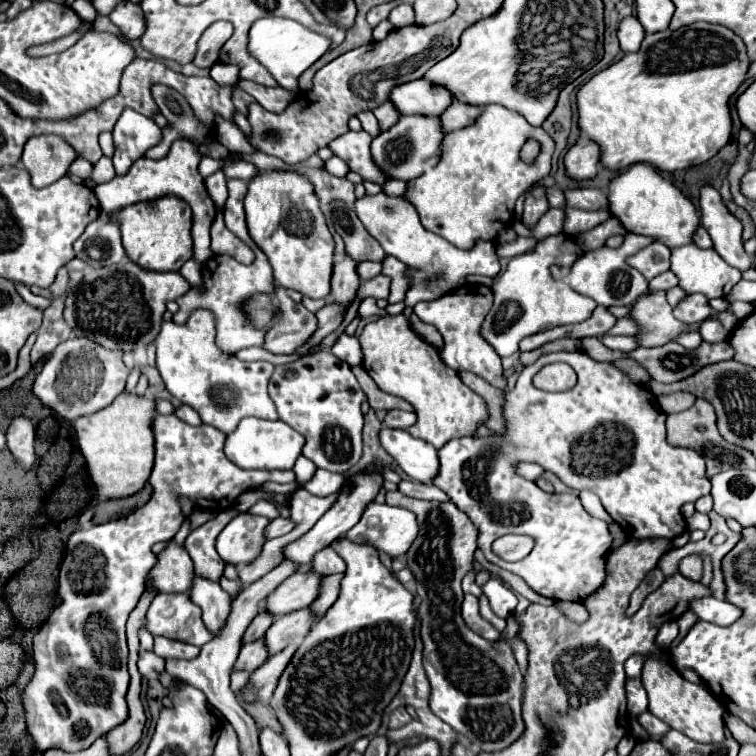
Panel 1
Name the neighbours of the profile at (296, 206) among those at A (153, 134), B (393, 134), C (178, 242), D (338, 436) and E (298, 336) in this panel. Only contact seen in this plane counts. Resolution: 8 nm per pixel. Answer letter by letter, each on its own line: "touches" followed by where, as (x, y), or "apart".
A: apart
B: apart
C: apart
D: apart
E: touches (282, 286)

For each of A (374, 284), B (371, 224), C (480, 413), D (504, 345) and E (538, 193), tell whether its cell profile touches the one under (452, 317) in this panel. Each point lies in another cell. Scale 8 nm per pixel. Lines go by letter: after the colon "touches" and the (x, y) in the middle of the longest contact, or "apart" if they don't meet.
A: apart
B: touches (425, 300)
C: touches (446, 364)
D: touches (483, 324)
E: apart

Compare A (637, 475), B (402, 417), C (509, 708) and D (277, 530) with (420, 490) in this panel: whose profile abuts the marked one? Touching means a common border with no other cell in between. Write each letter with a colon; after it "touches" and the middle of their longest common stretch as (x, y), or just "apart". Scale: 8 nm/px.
A: touches (441, 490)
B: apart
C: touches (421, 499)
D: apart

